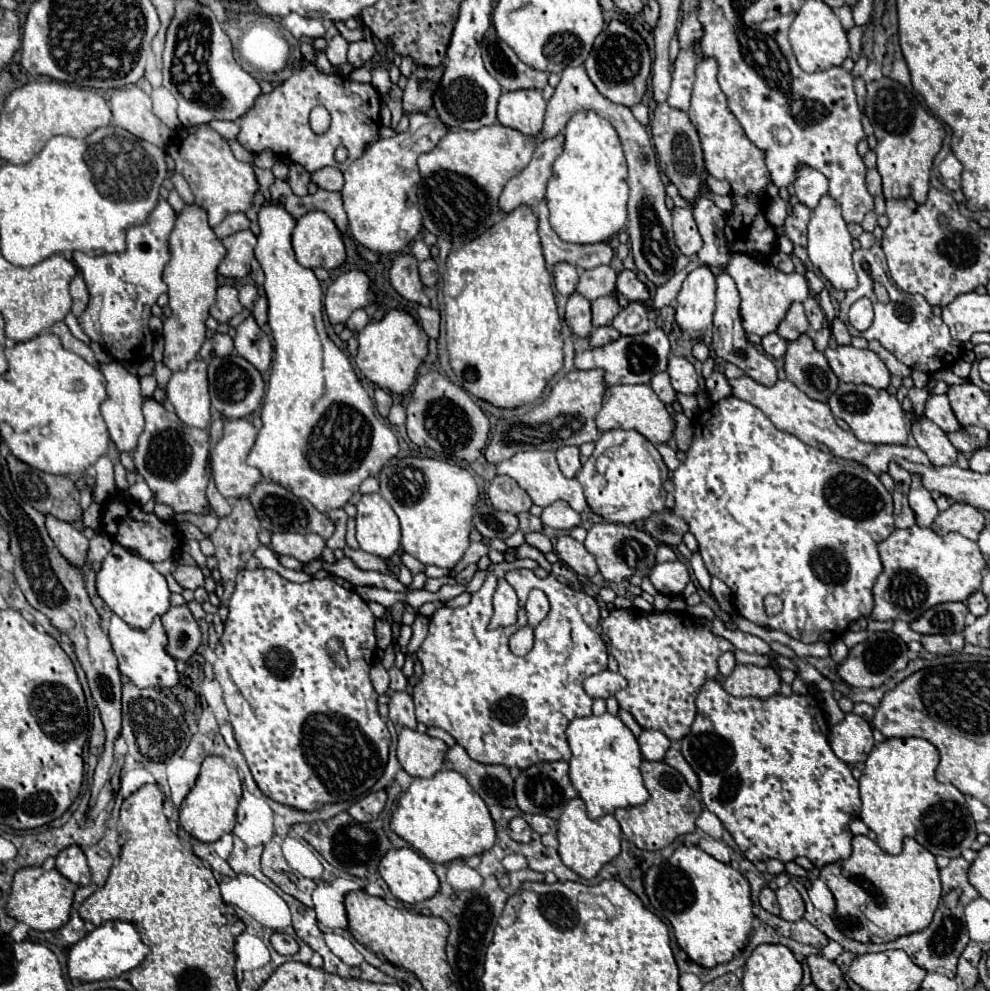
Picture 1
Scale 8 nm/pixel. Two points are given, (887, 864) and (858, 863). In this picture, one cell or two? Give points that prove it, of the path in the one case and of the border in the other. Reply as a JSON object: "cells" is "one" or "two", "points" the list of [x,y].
{"cells":"one","points":[[872,874]]}

